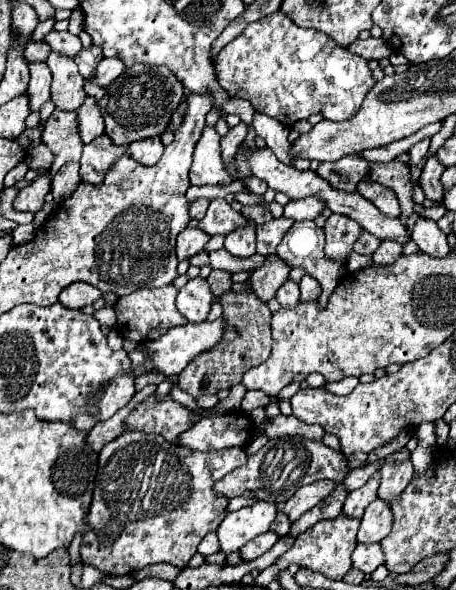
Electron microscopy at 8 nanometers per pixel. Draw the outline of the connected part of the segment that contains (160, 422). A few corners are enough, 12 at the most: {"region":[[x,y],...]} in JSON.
{"region":[[151,396],[125,420],[129,430],[175,444],[191,426],[189,410]]}

